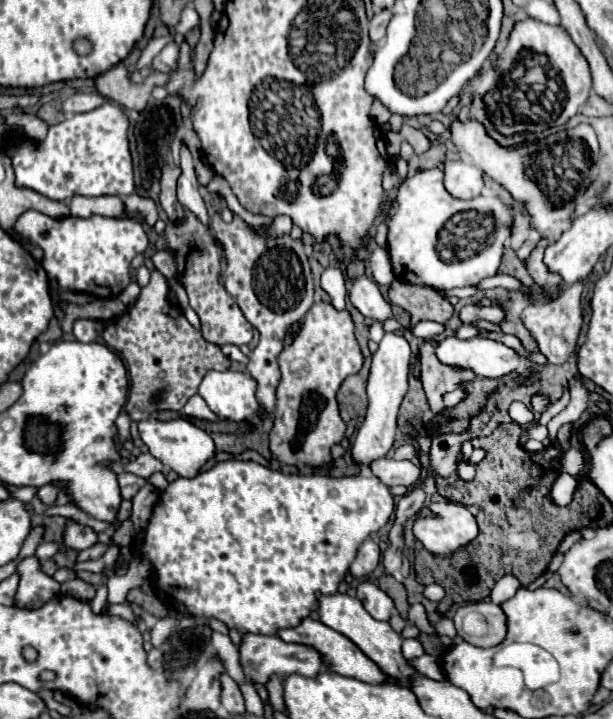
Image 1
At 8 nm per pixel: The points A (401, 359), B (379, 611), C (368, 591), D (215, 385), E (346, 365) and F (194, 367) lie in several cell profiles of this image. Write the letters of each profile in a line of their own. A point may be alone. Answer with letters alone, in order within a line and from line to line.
A
B C
D
E
F

